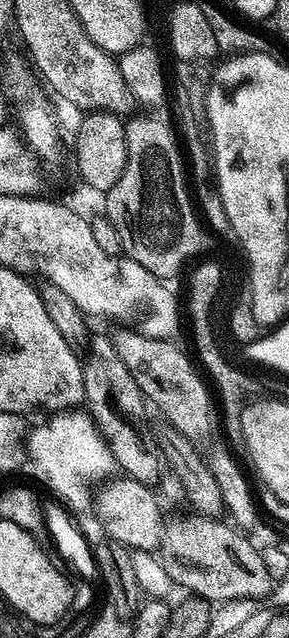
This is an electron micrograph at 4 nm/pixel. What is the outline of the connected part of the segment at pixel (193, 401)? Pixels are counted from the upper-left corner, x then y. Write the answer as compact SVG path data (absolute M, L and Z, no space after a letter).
M133 329L119 331L122 332L113 336L114 348L120 361L128 365L133 386L137 390L139 387L158 406L159 413L174 426L171 428L177 434L183 435L189 443L201 445L214 431L216 399L207 380L201 375L202 380L194 372L195 360L193 358L190 360L177 347L177 342L168 339L150 339Z

